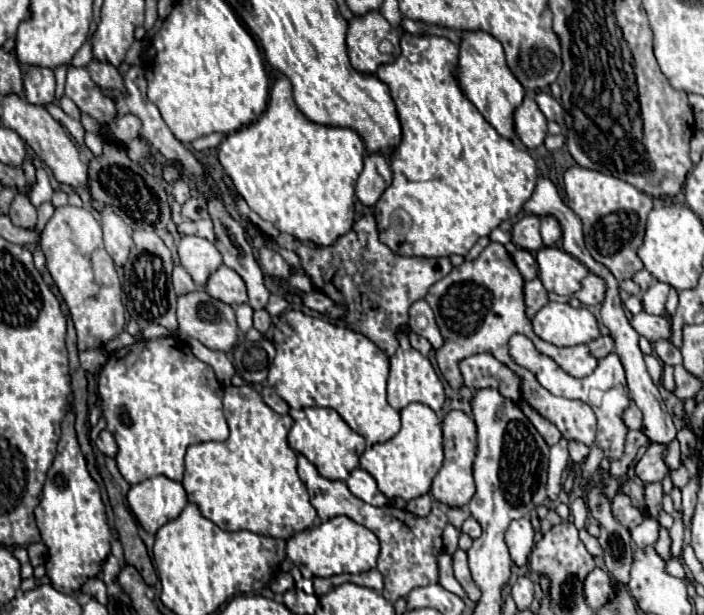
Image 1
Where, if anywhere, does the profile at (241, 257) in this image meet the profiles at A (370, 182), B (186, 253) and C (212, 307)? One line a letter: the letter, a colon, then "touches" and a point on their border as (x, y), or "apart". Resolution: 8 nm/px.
A: apart
B: touches (219, 251)
C: apart

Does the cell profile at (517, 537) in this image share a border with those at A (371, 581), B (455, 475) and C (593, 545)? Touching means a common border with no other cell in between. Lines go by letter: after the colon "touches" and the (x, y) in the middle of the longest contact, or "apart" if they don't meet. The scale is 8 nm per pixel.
A: apart
B: apart
C: apart

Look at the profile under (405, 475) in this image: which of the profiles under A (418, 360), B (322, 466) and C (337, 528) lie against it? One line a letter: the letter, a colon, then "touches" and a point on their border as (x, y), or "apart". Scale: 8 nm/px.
A: touches (424, 404)
B: touches (361, 456)
C: apart

